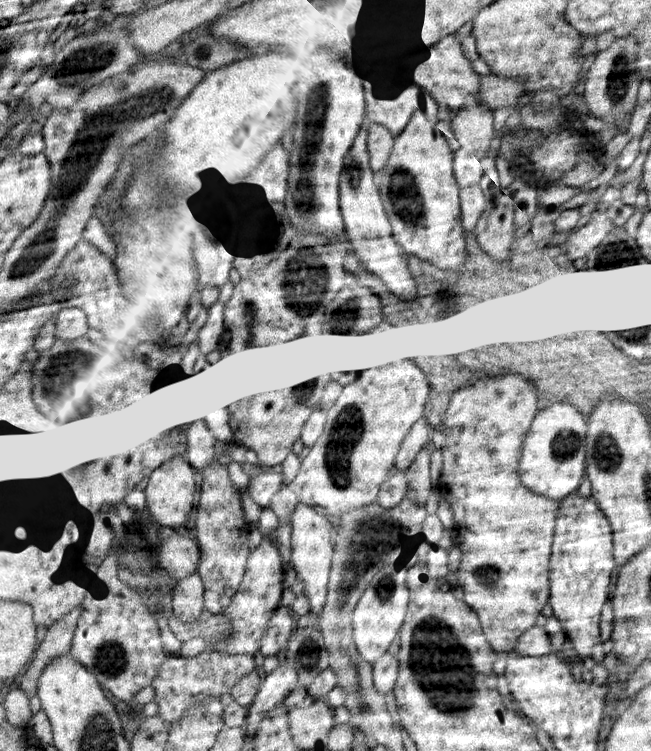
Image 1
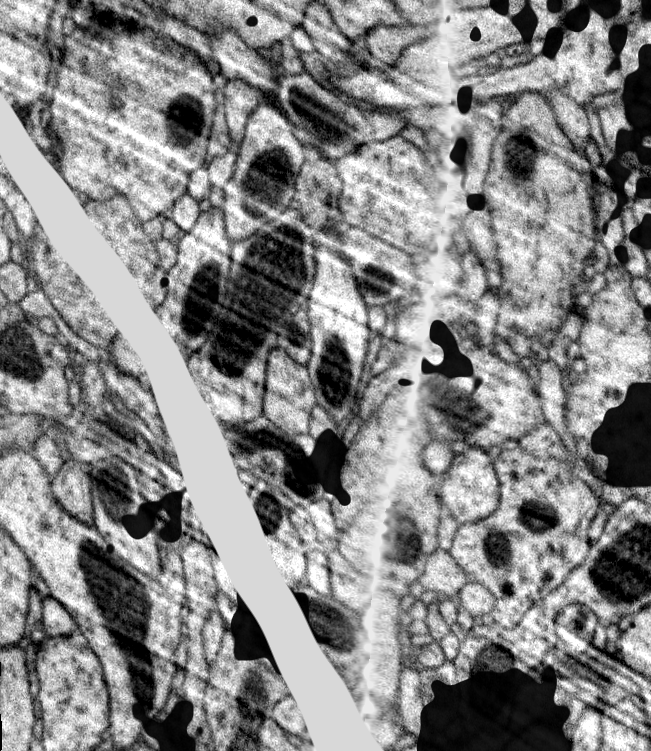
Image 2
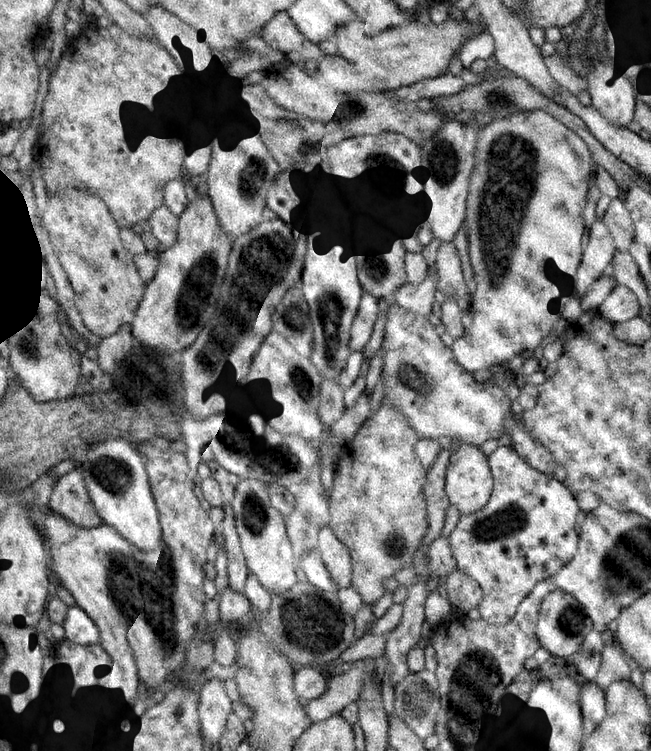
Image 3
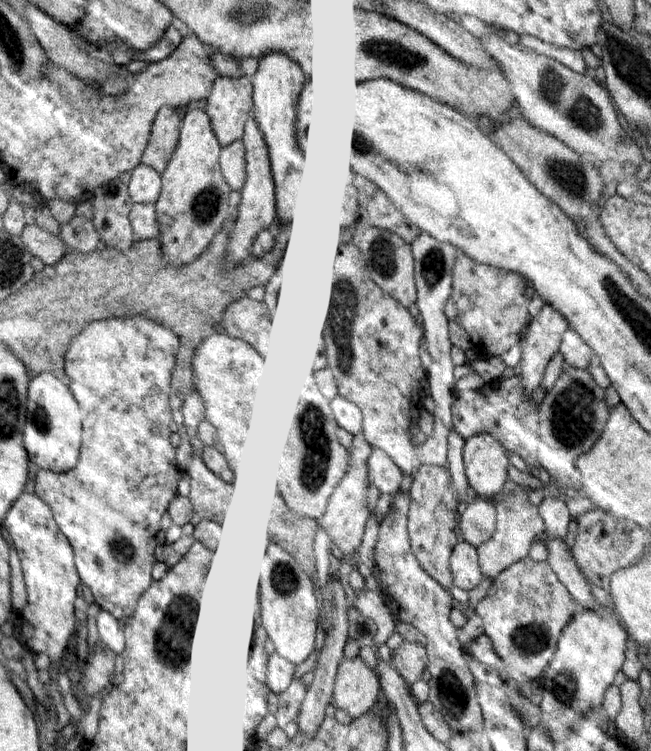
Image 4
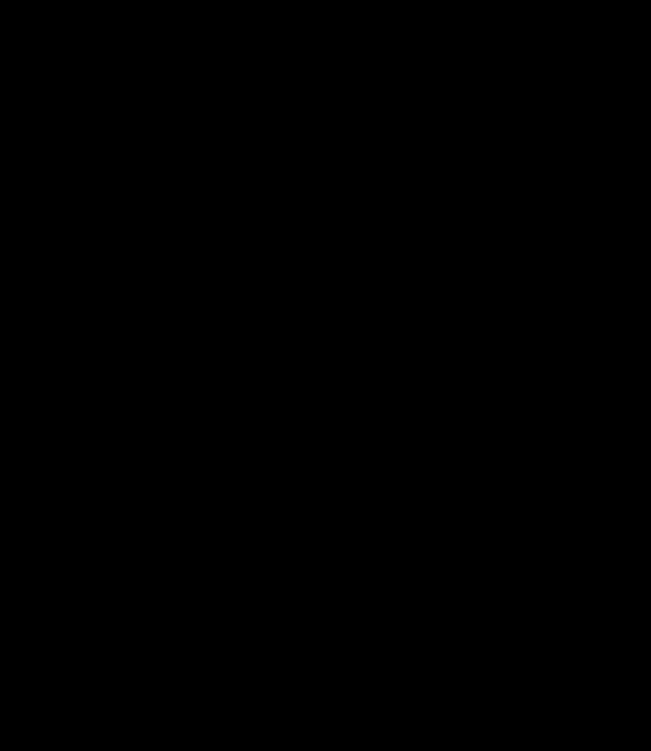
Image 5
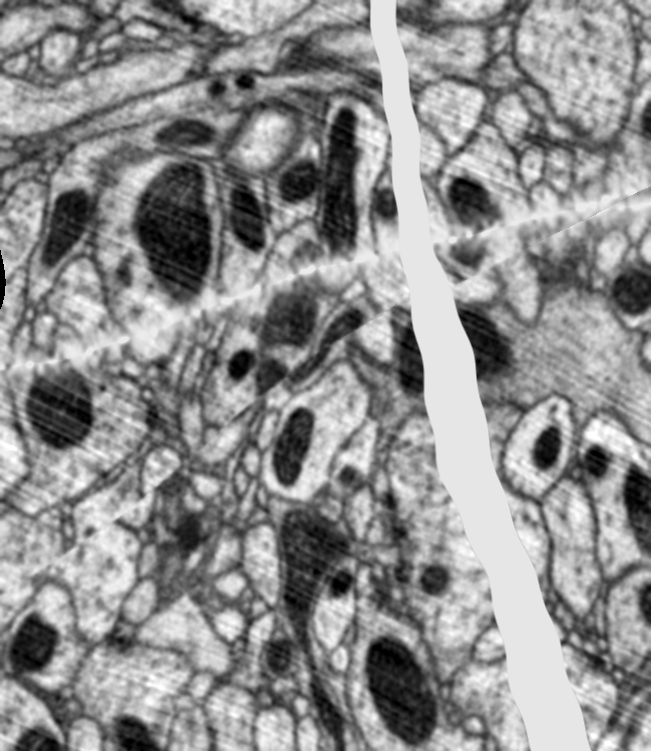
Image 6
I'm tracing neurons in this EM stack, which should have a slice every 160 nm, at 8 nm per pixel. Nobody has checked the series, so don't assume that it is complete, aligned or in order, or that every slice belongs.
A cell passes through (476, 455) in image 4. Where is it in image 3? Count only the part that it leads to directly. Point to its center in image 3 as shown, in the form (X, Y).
(468, 483)

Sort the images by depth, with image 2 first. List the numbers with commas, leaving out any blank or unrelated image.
2, 3, 6, 1, 4

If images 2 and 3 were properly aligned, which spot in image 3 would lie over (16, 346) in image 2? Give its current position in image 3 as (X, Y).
(30, 343)

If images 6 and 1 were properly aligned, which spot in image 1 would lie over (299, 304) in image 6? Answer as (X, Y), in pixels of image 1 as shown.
(289, 287)

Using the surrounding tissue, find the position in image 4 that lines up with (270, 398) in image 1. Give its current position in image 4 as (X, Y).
(392, 383)

